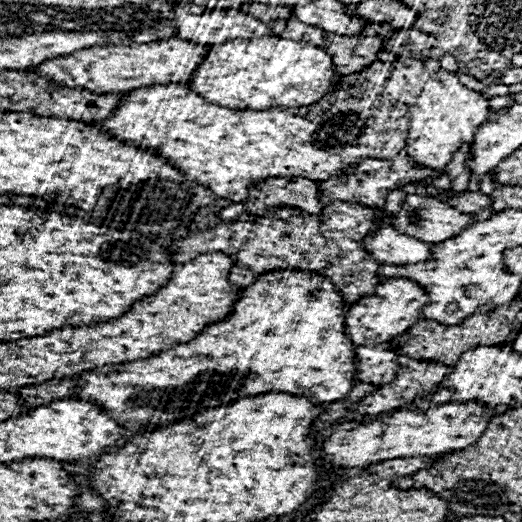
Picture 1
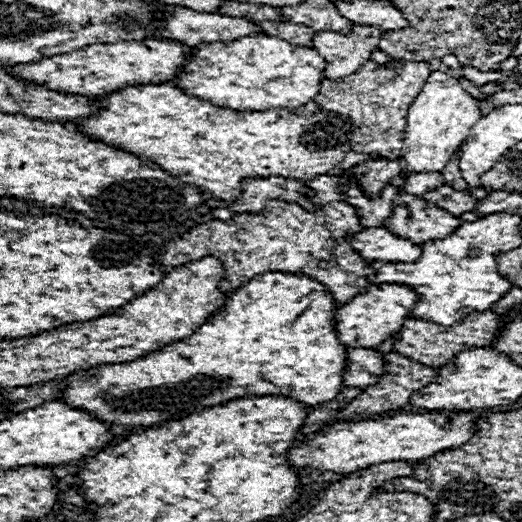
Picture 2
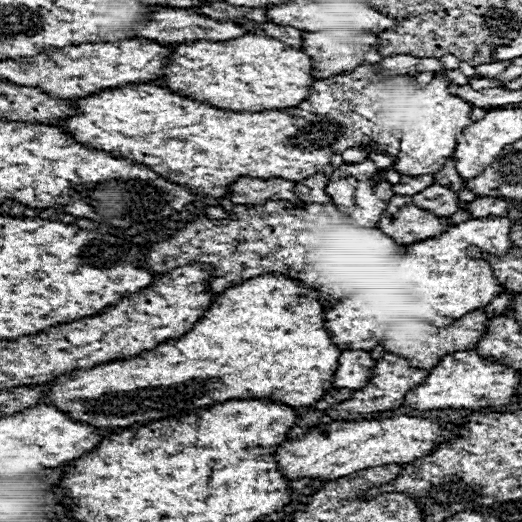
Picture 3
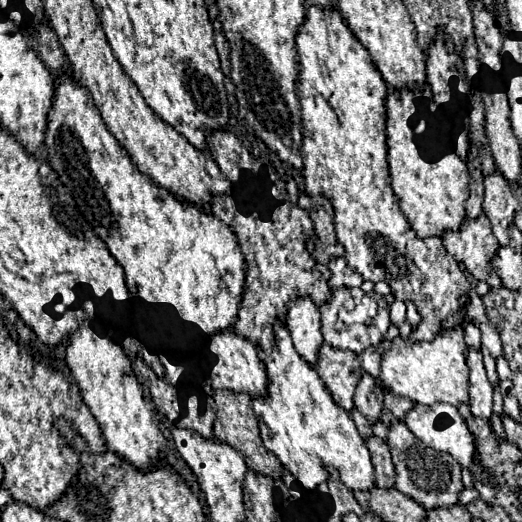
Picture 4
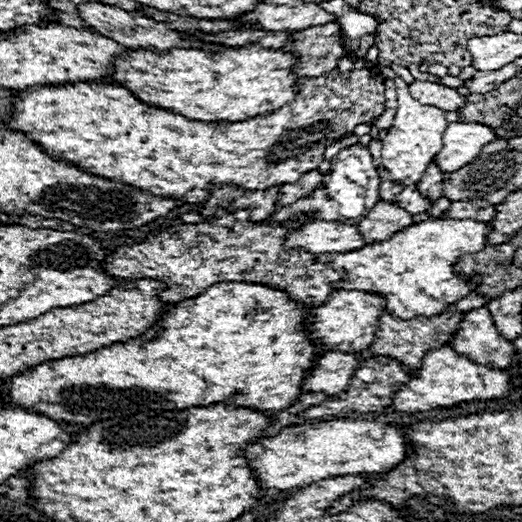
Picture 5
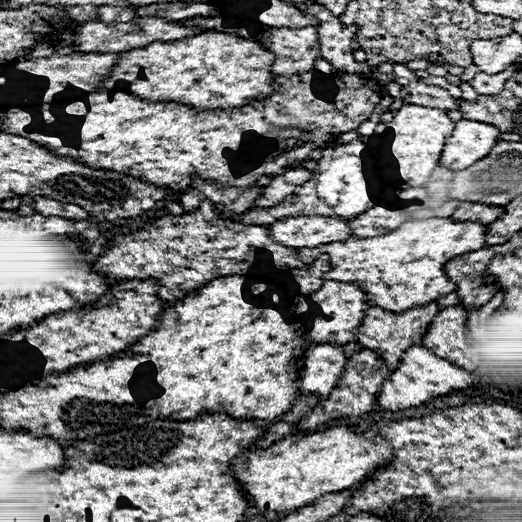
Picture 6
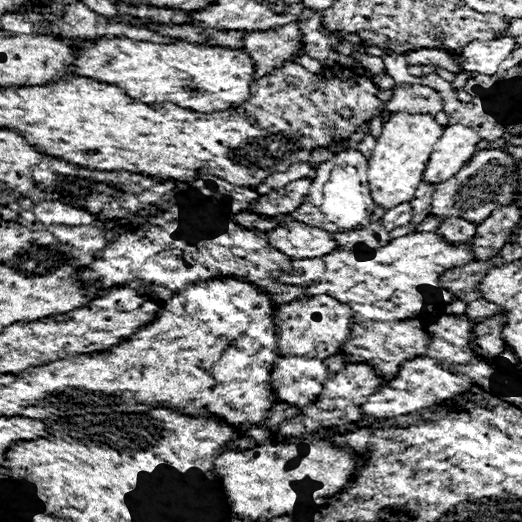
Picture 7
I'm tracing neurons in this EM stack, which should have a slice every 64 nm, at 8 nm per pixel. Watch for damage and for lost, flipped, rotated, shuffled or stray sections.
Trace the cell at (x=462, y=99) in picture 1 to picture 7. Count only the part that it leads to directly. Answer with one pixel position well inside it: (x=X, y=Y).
(x=396, y=169)

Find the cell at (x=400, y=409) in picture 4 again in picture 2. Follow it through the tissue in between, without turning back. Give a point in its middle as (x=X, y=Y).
(x=451, y=173)

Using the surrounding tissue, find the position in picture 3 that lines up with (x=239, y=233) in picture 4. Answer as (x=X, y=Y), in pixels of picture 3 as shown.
(x=233, y=276)

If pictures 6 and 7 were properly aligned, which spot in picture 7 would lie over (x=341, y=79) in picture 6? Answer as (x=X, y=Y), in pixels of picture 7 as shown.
(x=334, y=74)

